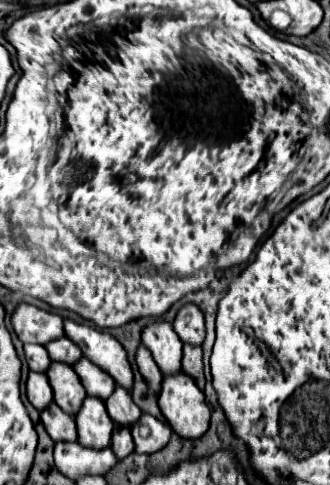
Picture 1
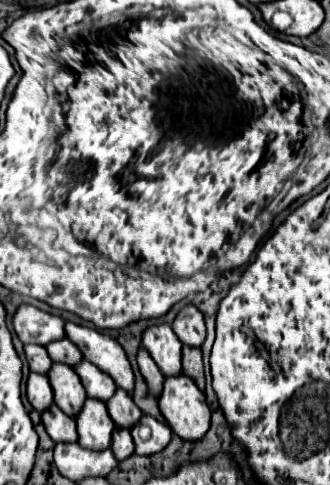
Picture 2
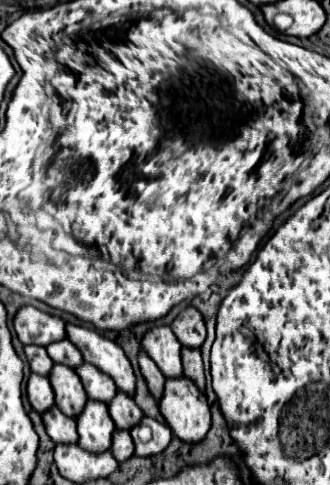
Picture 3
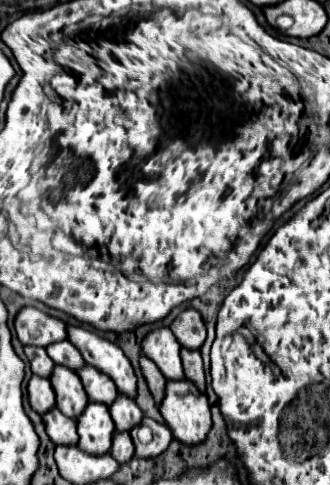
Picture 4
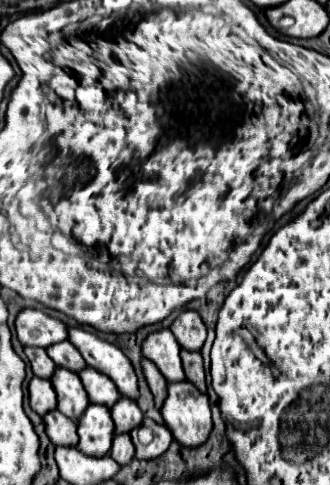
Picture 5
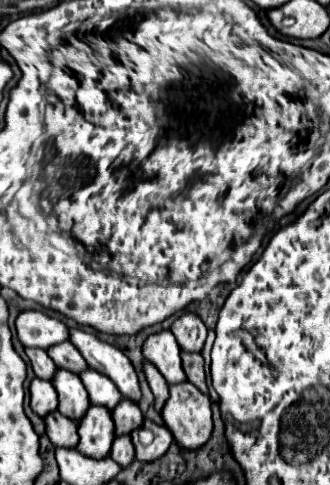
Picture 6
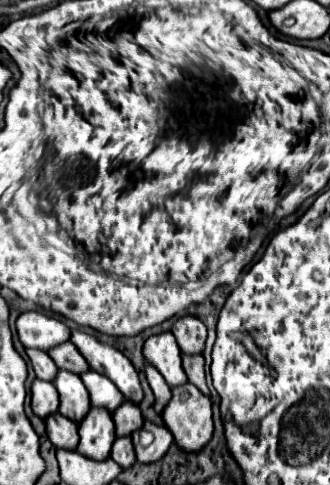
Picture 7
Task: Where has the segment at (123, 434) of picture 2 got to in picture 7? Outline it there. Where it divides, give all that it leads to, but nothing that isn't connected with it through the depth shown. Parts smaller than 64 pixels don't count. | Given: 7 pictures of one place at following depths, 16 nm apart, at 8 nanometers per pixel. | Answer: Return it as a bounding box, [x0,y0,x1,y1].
[110,436,136,468]

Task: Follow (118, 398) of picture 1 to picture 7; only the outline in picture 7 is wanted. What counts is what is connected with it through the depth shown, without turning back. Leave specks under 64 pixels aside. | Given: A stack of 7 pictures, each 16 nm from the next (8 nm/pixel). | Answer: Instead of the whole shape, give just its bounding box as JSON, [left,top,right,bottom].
[112,400,144,436]

